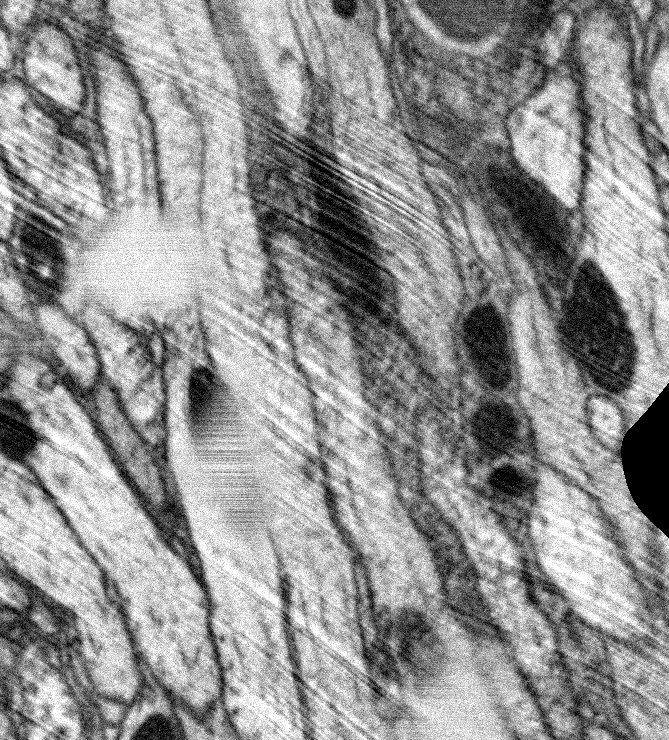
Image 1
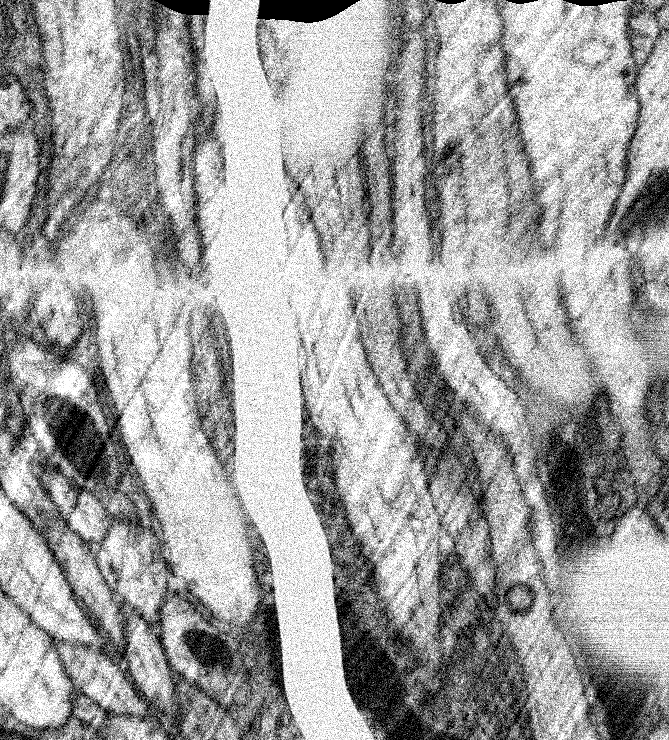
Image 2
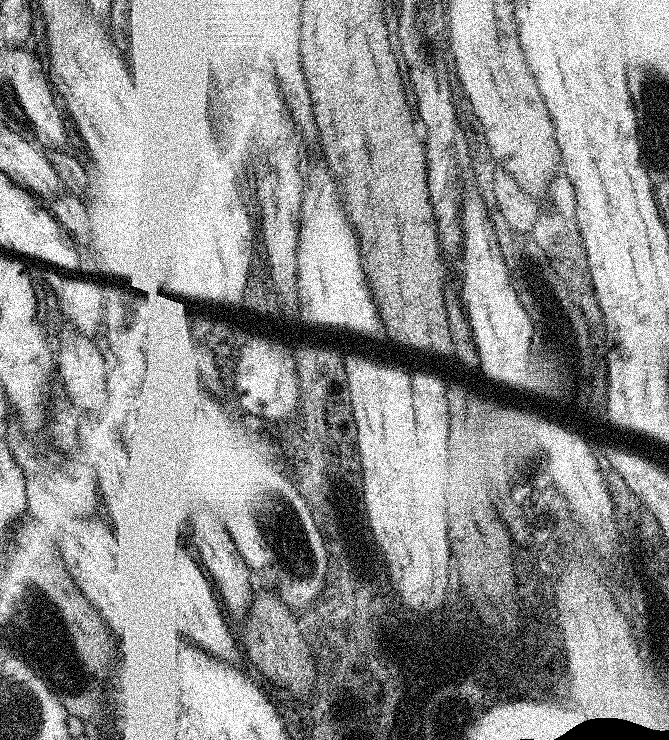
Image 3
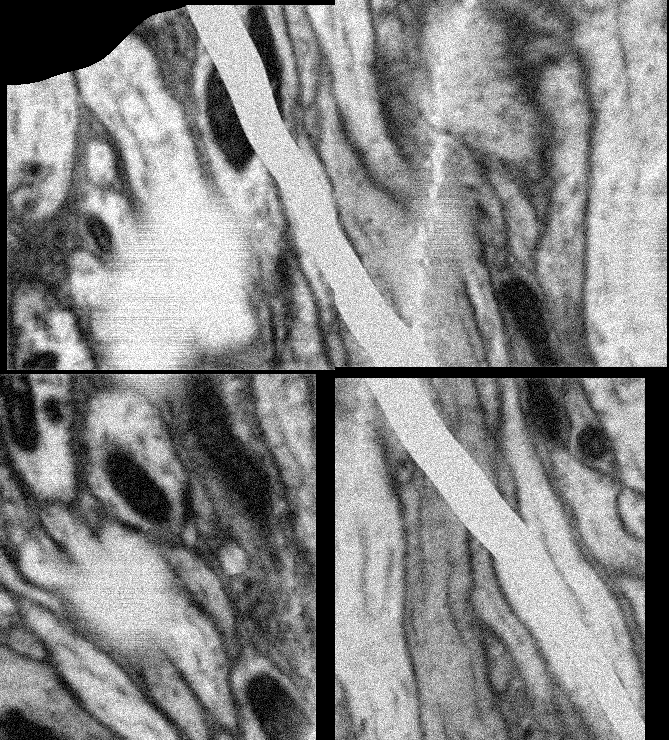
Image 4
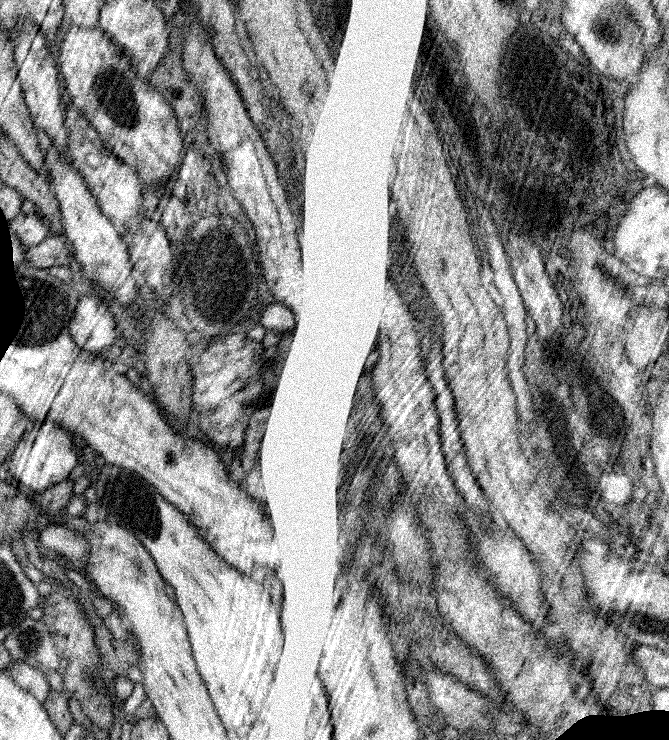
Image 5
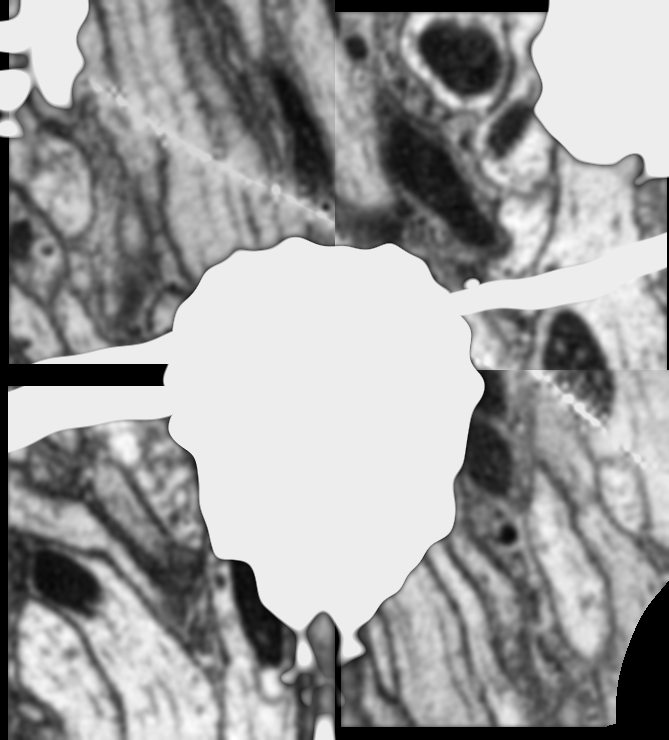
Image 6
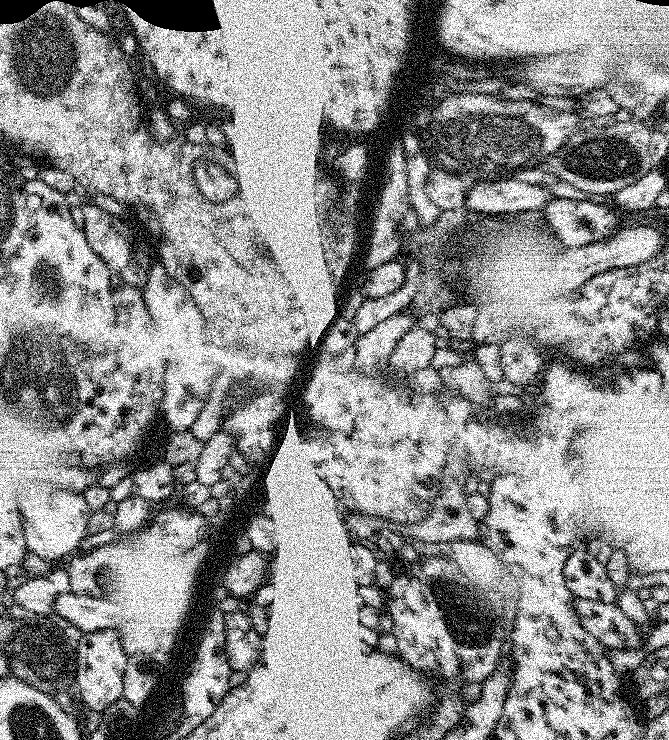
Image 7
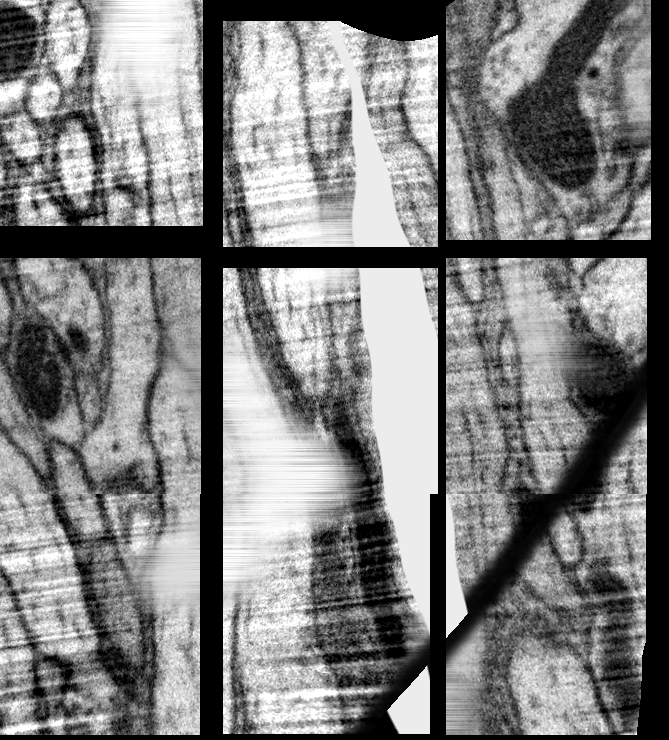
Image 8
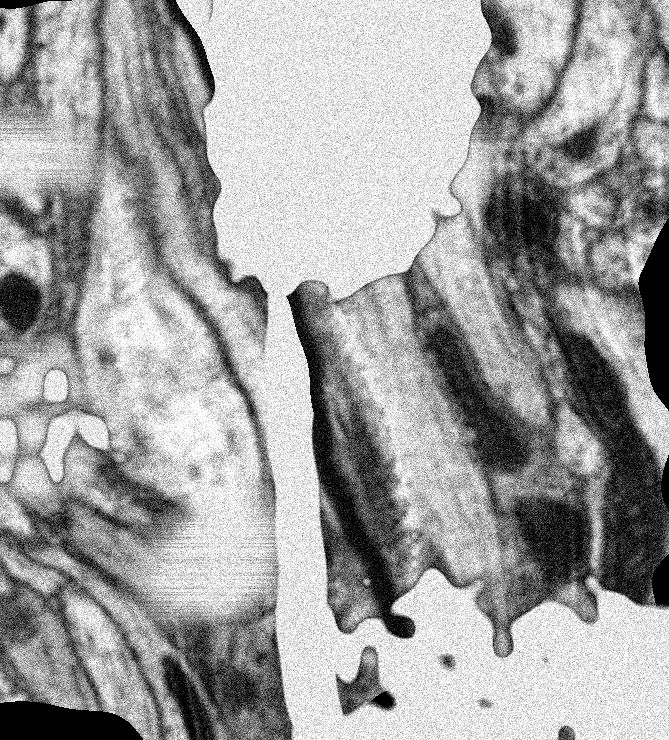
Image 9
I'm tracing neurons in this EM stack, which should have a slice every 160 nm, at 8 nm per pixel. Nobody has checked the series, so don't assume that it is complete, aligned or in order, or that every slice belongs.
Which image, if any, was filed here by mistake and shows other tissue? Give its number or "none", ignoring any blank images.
7

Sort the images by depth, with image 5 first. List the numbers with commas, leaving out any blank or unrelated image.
5, 6, 1, 8, 9, 2, 3, 4

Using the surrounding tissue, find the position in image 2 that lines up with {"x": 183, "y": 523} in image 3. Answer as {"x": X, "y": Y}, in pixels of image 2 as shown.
{"x": 139, "y": 687}

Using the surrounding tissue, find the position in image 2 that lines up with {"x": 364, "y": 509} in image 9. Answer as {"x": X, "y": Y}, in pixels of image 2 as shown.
{"x": 454, "y": 614}

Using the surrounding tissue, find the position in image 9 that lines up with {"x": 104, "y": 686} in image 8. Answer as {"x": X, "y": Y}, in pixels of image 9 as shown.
{"x": 109, "y": 589}

